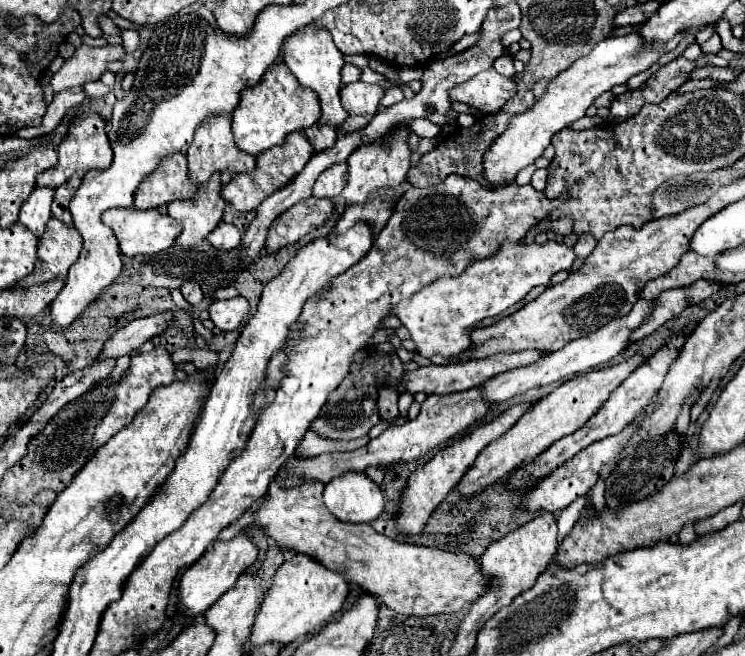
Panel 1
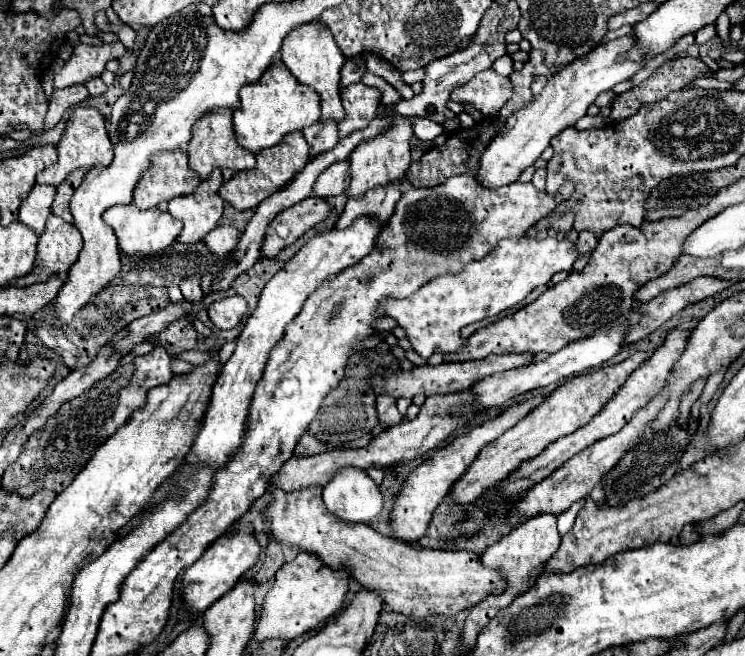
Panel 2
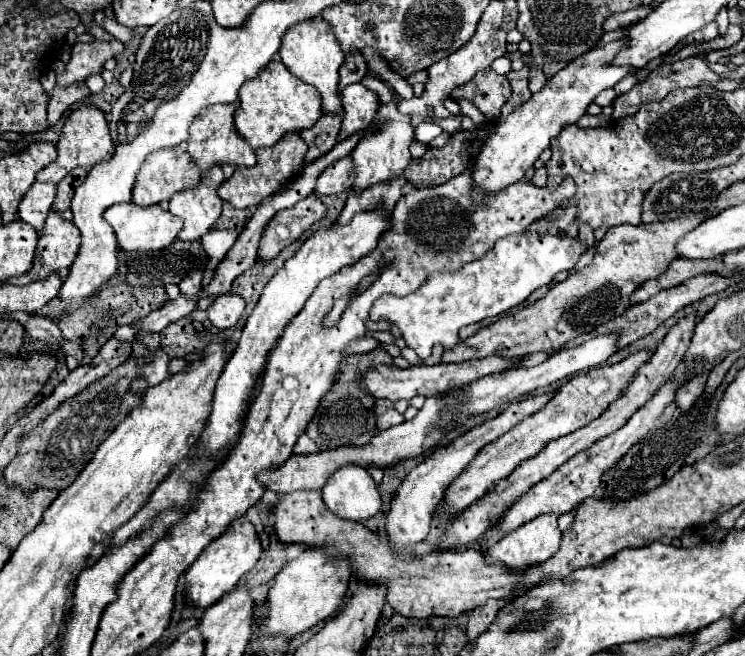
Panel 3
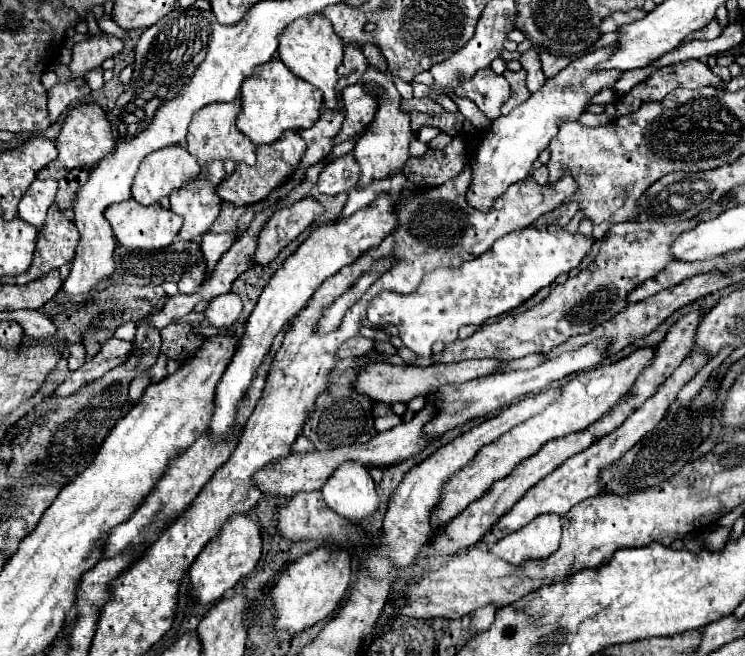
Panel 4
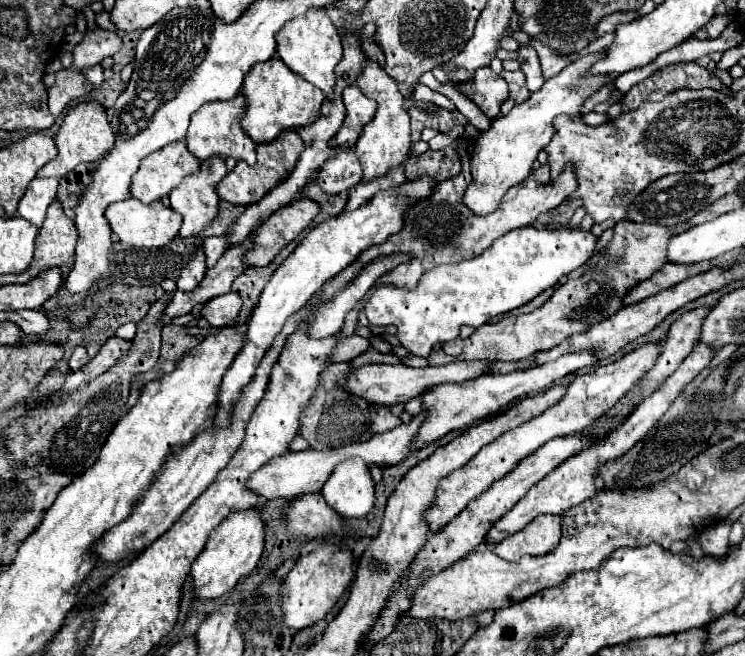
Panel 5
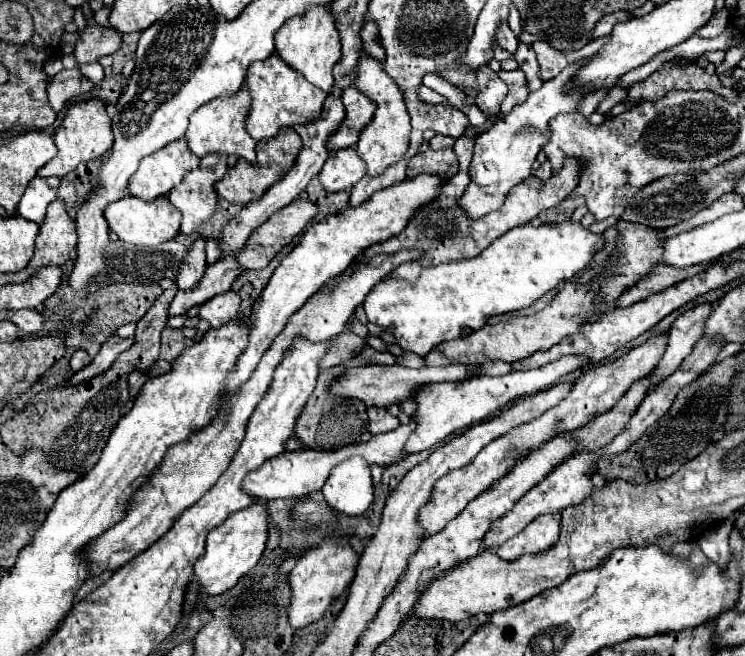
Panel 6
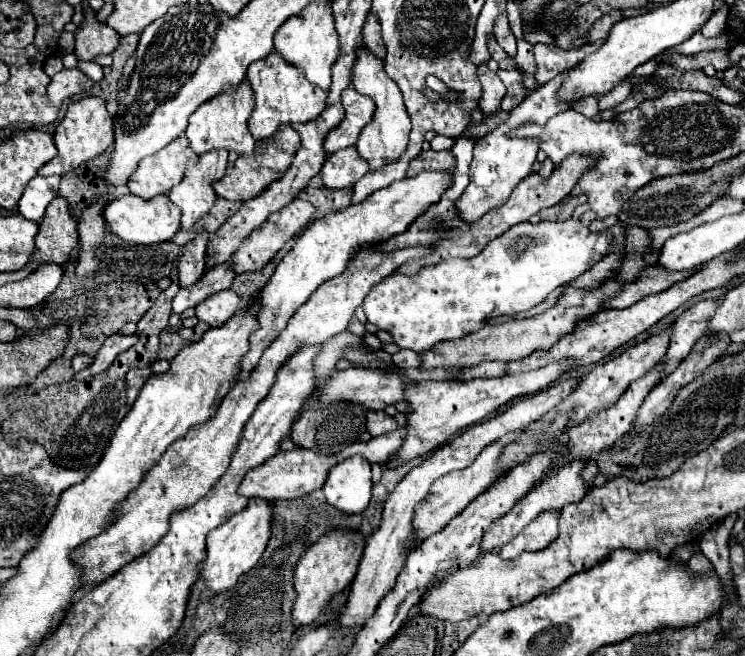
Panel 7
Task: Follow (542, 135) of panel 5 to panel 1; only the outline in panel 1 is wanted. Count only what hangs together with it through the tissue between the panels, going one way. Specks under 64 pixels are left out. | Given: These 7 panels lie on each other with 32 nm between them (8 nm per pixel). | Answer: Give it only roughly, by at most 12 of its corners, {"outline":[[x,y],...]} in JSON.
{"outline":[[636,32],[606,38],[512,116],[484,154],[490,186],[514,182],[602,92],[664,50]]}

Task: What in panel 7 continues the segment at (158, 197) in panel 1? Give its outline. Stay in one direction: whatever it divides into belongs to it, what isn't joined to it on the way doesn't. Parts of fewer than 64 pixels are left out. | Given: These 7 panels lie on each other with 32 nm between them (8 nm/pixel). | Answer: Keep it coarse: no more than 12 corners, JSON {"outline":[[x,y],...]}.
{"outline":[[180,136],[140,160],[132,194],[168,194],[198,156]]}

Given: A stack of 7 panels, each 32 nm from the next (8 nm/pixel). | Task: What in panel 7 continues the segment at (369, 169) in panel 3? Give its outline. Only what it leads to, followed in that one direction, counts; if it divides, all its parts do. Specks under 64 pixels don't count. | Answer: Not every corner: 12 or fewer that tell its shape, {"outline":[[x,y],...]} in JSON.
{"outline":[[364,44],[352,86],[376,104],[356,148],[370,170],[408,146],[400,88]]}

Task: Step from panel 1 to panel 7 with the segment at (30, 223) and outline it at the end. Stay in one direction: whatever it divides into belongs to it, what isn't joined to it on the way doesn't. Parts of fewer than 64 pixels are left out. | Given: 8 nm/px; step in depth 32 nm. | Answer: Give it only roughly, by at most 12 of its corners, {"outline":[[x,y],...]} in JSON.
{"outline":[[34,176],[18,202],[20,214],[40,222],[58,194],[60,176]]}

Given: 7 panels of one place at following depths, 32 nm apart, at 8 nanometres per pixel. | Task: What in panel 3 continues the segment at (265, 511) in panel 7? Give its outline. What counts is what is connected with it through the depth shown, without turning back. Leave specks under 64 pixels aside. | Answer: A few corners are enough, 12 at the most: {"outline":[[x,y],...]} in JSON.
{"outline":[[232,520],[184,574],[188,600],[212,606],[256,566],[254,524]]}

